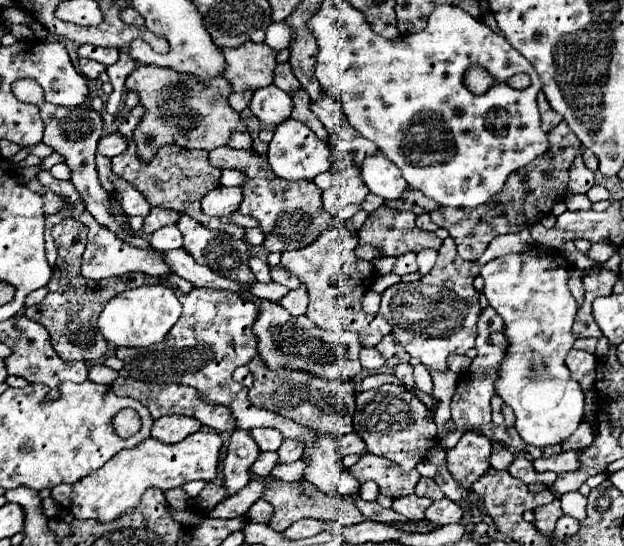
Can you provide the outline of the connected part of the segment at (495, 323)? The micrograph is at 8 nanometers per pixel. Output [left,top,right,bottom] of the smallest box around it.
[452,306,508,428]

